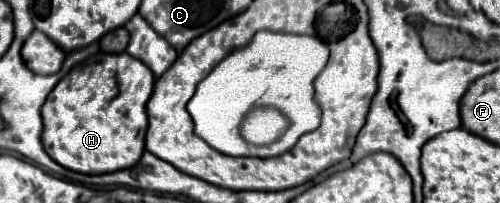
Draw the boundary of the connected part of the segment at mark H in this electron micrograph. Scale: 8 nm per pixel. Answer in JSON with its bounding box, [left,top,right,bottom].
[42,53,156,175]

